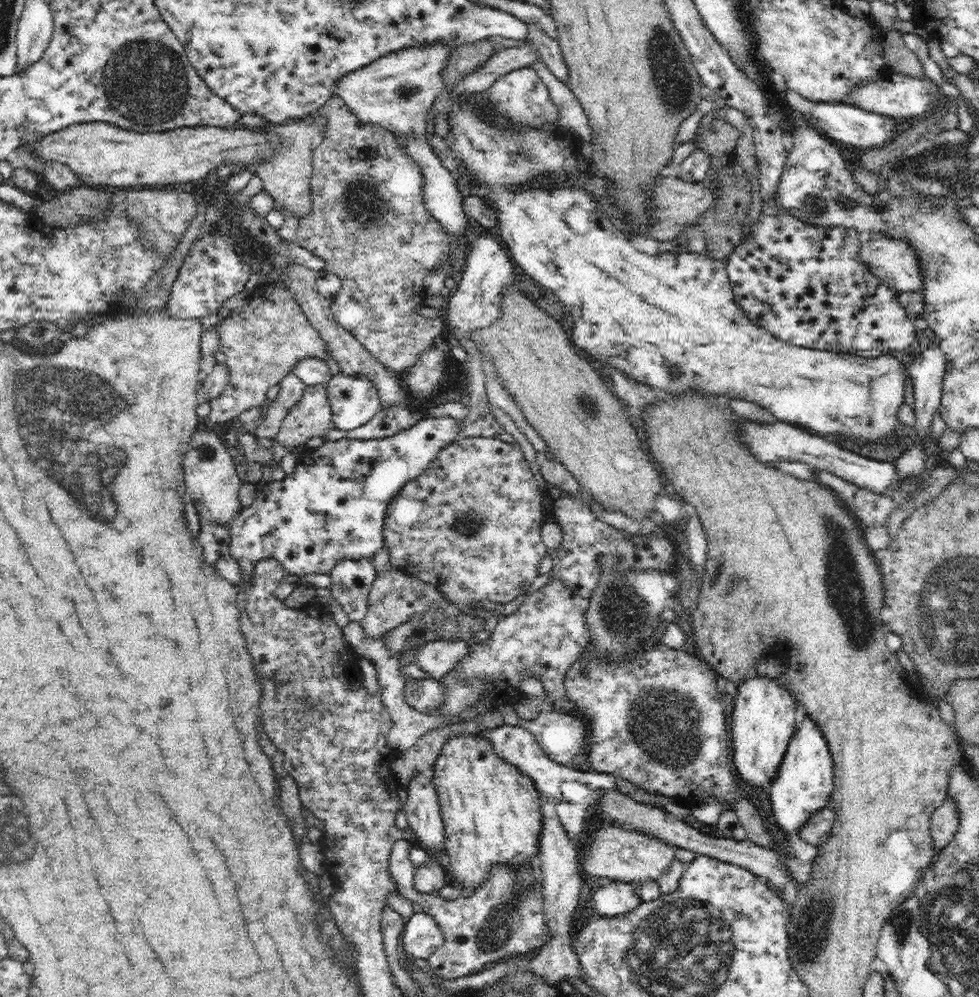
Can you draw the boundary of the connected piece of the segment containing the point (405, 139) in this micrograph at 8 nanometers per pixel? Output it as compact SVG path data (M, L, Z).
M331 99L322 108L321 112L325 112L325 118L328 121L328 132L317 141L314 147L310 193L312 207L308 214L299 218L295 240L302 248L306 248L312 254L322 258L325 261L325 270L330 270L330 272L333 272L340 278L341 289L333 297L333 305L331 306L339 326L350 331L368 349L370 355L375 357L388 370L394 373L410 371L428 352L434 352L434 349L438 350L434 338L442 334L446 329L439 317L437 319L426 318L418 310L425 304L426 299L423 283L424 276L440 266L448 265L451 242L447 228L428 213L423 202L425 176L422 167L407 149L407 146L410 146L410 142L416 142L416 135L412 135L412 133L410 135L402 135L402 133L396 133L392 129L384 127L384 124L364 122L353 112L350 112L340 100L336 99Z

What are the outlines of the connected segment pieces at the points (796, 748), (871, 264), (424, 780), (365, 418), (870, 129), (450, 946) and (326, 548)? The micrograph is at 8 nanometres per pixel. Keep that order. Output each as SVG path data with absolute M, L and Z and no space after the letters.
M809 714L793 732L788 748L771 780L772 808L781 829L797 833L816 810L828 805L833 791L834 759L824 731Z
M890 237L868 238L859 242L856 255L868 273L884 281L895 292L920 291L922 279L920 279L918 259L908 243L892 240Z
M418 770L403 789L402 800L401 809L421 846L436 853L443 852L445 824L432 773Z
M342 372L326 385L332 426L348 432L364 426L378 411L378 393L368 379L350 378Z
M812 101L812 108L810 108L810 114L806 115L806 119L830 139L864 149L882 148L886 145L896 133L898 122L896 118L866 112L850 103L836 101Z
M398 839L391 849L387 871L395 890L413 905L420 905L437 922L445 936L445 943L424 958L431 976L442 981L466 977L470 972L483 970L509 957L534 955L550 939L542 919L540 884L543 870L540 864L532 870L518 872L496 867L477 893L468 898L460 896L456 900L445 901L440 896L420 892L415 887L414 865L408 856L408 841Z
M440 417L440 418L427 418L421 419L416 424L413 424L410 428L401 430L392 436L384 436L384 438L373 438L370 440L358 440L349 439L348 437L342 438L337 441L326 441L321 447L317 449L304 449L302 455L298 457L297 466L290 473L286 473L286 476L281 481L269 481L268 492L266 492L266 486L262 488L262 480L258 484L258 490L256 493L256 512L258 512L258 520L256 520L256 532L254 532L254 522L250 522L250 514L254 510L254 504L250 508L246 507L246 510L241 510L237 513L236 518L229 524L231 530L232 544L230 544L229 553L232 557L236 558L242 569L244 569L244 578L240 586L247 586L251 583L251 579L254 576L254 569L256 564L264 559L276 560L280 567L286 573L293 573L296 575L304 576L308 574L325 574L328 572L343 558L352 557L358 559L361 557L374 557L378 550L382 550L385 545L383 537L383 518L386 514L387 506L394 500L394 497L401 491L401 488L410 480L414 480L424 468L428 468L431 460L436 458L436 454L448 446L454 438L457 438L460 425L452 417Z

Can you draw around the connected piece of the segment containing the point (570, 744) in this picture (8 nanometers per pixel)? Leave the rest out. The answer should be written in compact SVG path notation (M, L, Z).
M548 708L525 724L523 727L535 736L544 752L565 765L572 766L575 755L587 744L586 724L580 716L558 717L556 711Z

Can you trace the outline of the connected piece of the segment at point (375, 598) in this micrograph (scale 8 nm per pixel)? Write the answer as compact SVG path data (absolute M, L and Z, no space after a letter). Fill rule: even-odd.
M388 566L383 575L378 577L371 588L368 597L368 607L365 616L358 621L362 627L364 641L377 641L384 638L385 634L392 628L408 621L415 613L424 614L430 607L445 608L448 615L457 615L459 610L455 605L443 604L444 594L434 587L434 584L424 582L418 576L410 575L403 570L390 570Z

